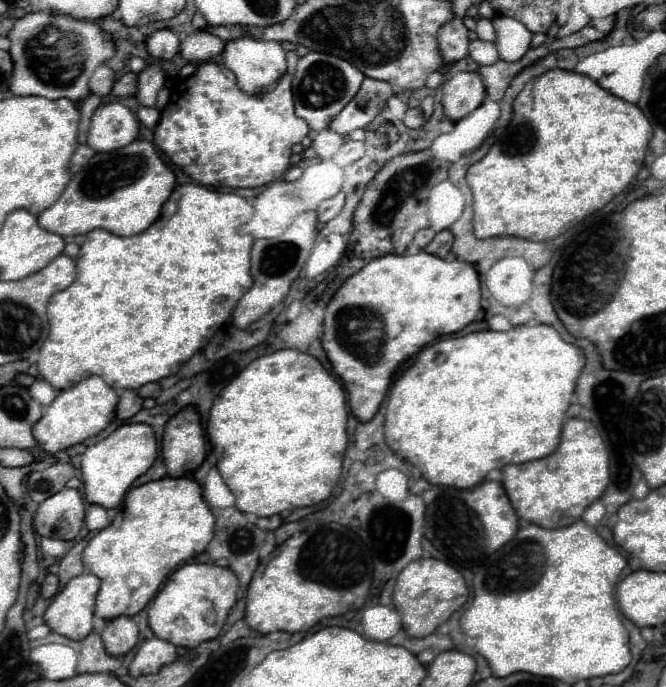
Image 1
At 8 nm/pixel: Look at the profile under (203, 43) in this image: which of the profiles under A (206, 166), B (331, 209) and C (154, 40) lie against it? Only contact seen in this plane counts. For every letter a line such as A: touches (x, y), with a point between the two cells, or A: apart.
A: touches (206, 61)
B: apart
C: touches (179, 47)

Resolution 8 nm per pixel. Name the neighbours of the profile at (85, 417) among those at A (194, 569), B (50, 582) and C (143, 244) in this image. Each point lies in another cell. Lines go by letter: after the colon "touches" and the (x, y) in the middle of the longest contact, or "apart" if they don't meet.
A: apart
B: apart
C: touches (89, 376)

